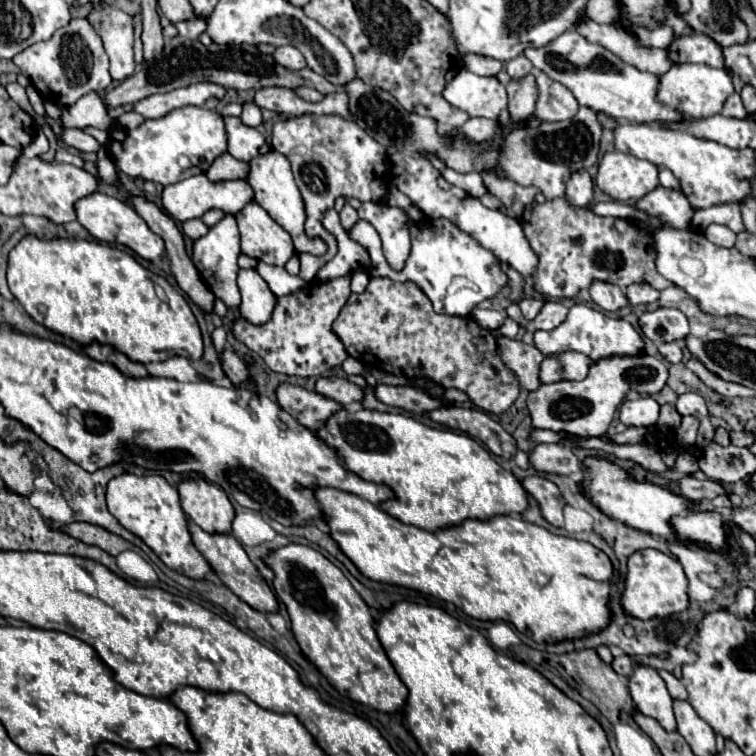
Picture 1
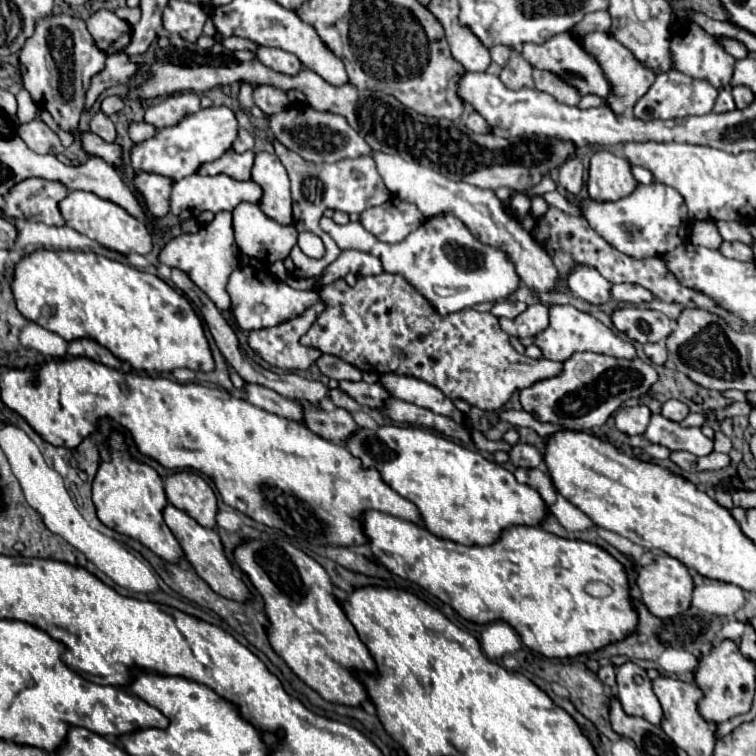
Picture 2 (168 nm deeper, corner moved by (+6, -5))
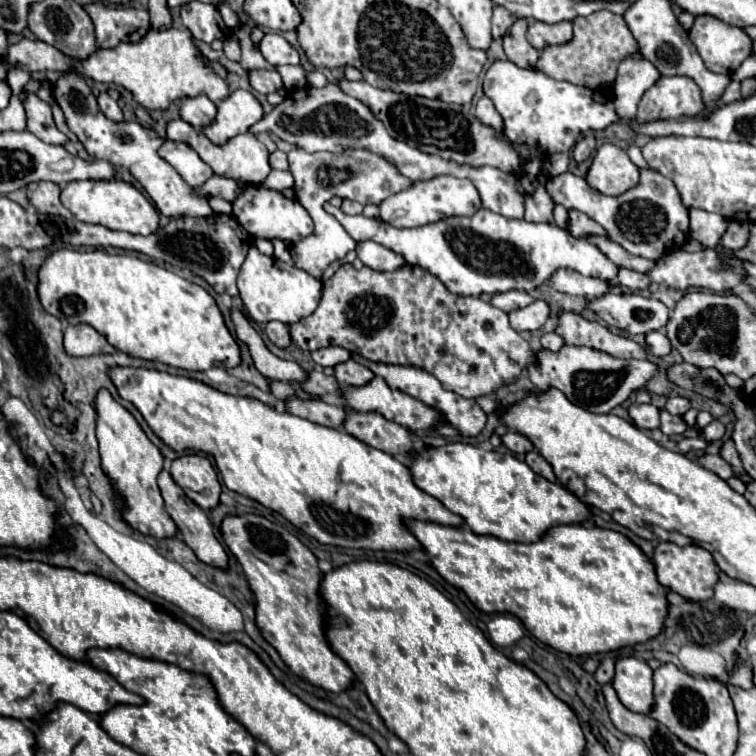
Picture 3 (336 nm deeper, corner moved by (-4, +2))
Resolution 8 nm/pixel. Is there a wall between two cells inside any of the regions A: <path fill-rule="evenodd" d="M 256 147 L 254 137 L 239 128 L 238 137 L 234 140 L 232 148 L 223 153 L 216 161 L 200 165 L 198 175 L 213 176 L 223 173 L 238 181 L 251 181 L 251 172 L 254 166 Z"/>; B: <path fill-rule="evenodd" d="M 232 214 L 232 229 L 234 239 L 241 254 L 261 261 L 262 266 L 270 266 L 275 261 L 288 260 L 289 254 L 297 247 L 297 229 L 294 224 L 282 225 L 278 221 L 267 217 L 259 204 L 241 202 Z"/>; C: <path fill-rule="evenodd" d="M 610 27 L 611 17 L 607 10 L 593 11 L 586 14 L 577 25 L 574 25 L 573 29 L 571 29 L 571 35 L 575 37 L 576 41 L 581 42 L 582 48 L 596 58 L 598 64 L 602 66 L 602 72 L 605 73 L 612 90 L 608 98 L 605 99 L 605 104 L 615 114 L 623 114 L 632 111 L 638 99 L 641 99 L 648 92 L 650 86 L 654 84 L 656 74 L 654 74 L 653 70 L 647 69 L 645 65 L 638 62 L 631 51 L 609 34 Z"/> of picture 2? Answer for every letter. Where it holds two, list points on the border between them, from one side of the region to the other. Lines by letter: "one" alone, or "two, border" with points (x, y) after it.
A: two, border (230, 148), (238, 152), (255, 149)
B: one
C: two, border (608, 32), (588, 32), (581, 39), (581, 42)

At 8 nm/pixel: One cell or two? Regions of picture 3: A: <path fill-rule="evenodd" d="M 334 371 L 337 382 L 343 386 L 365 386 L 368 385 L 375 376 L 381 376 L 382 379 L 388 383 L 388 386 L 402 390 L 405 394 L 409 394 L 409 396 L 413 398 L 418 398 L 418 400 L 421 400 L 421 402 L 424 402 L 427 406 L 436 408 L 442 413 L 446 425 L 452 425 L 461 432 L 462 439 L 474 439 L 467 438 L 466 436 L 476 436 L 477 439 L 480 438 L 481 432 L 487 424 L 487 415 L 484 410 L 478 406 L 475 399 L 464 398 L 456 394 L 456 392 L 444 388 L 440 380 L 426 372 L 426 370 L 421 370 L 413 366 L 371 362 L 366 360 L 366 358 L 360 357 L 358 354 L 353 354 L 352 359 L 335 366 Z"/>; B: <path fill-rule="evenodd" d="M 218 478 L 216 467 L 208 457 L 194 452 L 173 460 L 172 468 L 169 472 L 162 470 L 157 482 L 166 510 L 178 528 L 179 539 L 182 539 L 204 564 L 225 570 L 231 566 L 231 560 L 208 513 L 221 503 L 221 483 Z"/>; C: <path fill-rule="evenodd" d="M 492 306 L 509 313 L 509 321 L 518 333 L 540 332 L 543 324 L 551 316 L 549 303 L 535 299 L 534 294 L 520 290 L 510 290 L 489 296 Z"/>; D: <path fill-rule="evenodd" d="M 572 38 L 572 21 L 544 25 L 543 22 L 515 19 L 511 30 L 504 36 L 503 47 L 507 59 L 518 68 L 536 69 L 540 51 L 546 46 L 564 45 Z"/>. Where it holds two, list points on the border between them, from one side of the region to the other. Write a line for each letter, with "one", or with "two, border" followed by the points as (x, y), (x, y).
A: two, border (352, 359), (365, 365), (375, 375)
B: two, border (169, 472), (172, 480), (200, 508), (207, 512)
C: two, border (535, 301), (521, 307), (508, 312)
D: two, border (530, 21), (527, 26), (526, 38), (539, 51)

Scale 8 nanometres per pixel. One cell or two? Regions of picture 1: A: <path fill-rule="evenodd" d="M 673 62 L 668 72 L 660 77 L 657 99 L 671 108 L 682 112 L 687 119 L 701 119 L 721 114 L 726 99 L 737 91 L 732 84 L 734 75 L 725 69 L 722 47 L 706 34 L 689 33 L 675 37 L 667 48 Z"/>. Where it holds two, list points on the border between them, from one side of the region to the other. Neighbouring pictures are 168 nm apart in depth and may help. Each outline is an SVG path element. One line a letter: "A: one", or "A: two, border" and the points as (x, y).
A: two, border (673, 64), (695, 62), (711, 67), (724, 68)

